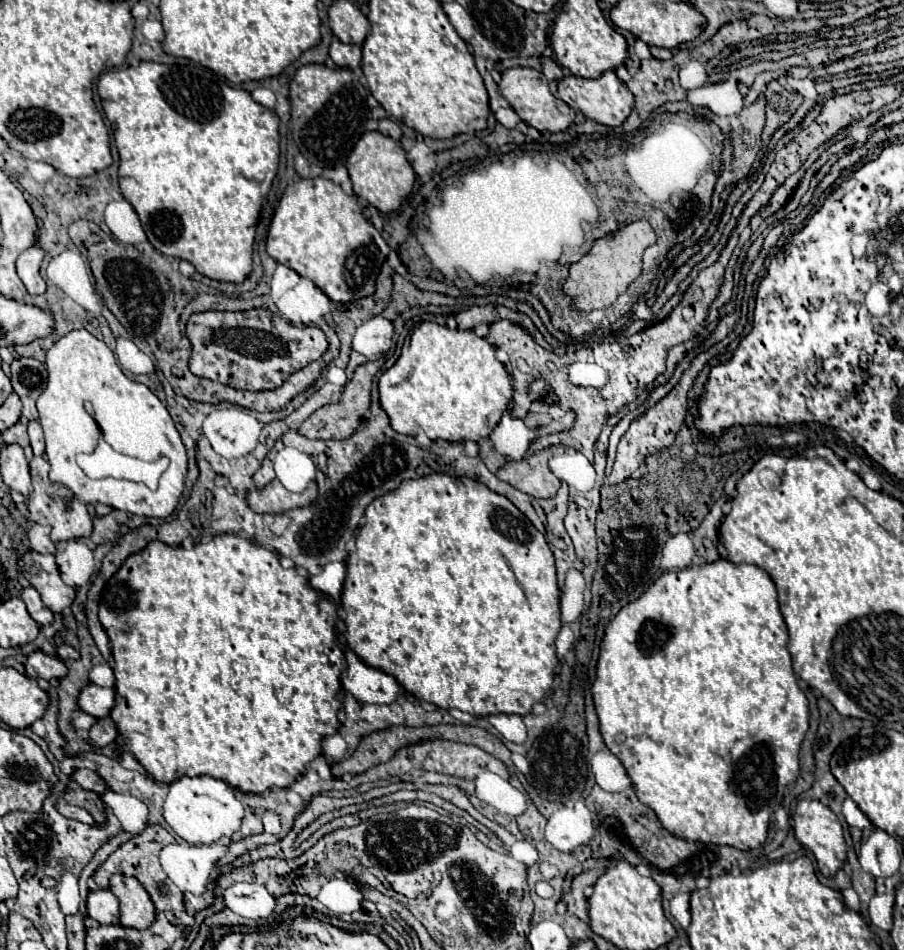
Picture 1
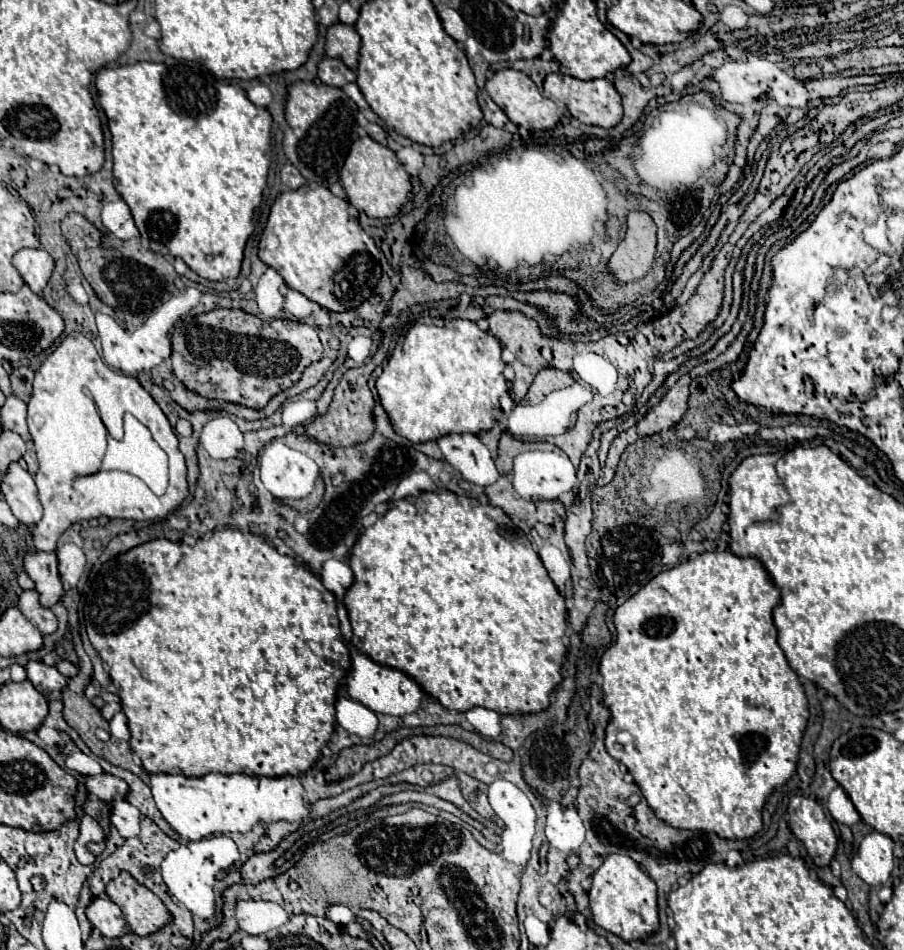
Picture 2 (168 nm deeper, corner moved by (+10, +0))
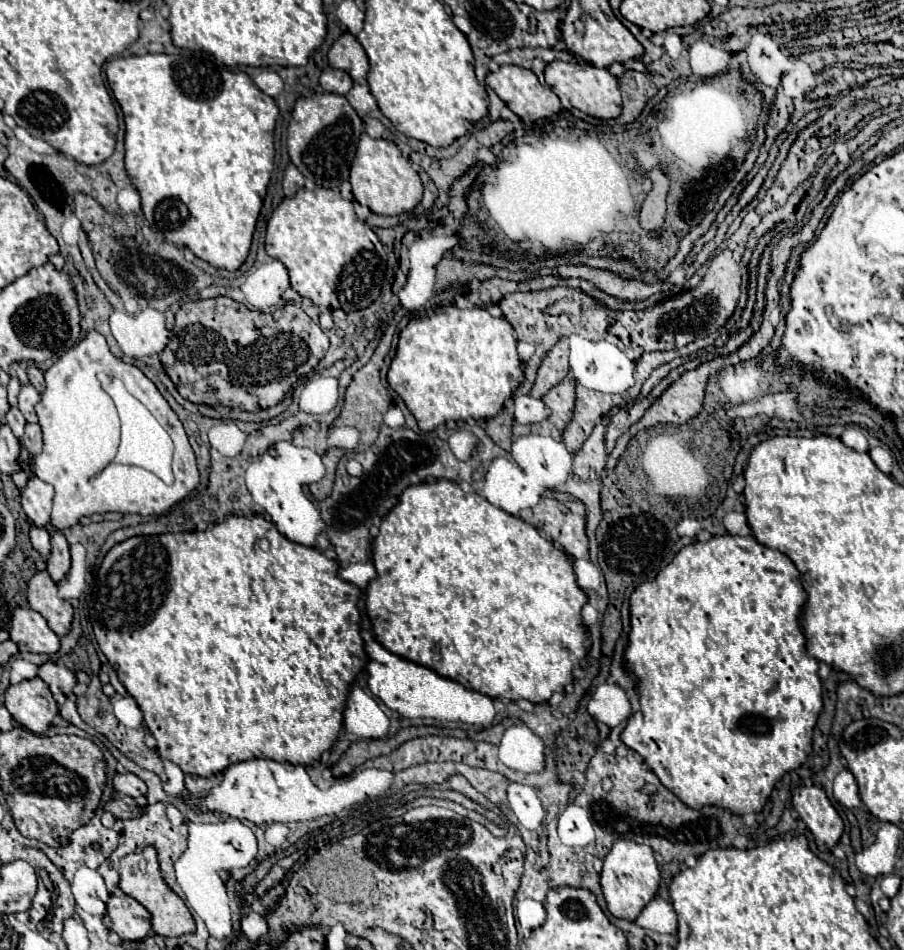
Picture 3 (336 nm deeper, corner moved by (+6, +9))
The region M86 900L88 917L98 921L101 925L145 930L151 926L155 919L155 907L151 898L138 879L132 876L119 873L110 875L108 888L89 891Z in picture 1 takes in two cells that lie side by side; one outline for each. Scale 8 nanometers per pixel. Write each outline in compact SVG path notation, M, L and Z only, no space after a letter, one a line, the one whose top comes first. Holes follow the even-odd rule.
M116 873L110 875L108 889L119 901L118 928L145 930L155 919L155 907L138 879Z
M108 888L89 891L86 900L88 917L105 926L117 923L119 901Z

